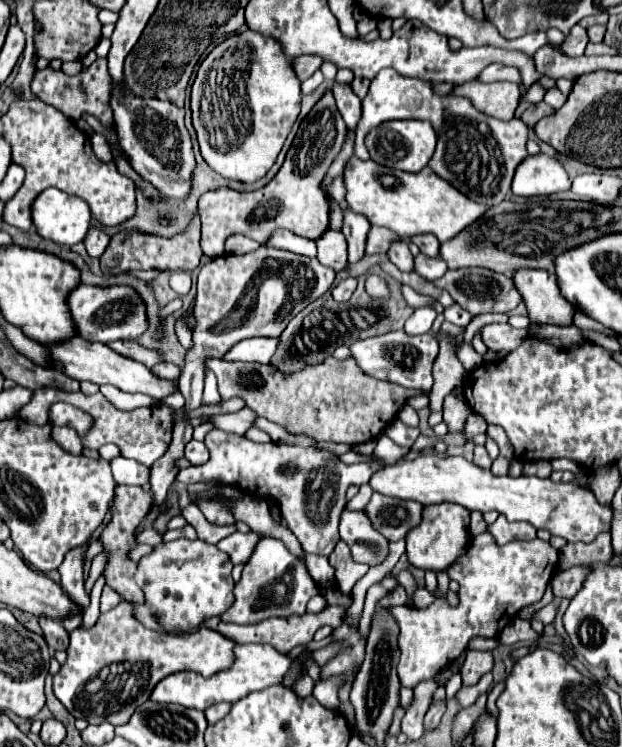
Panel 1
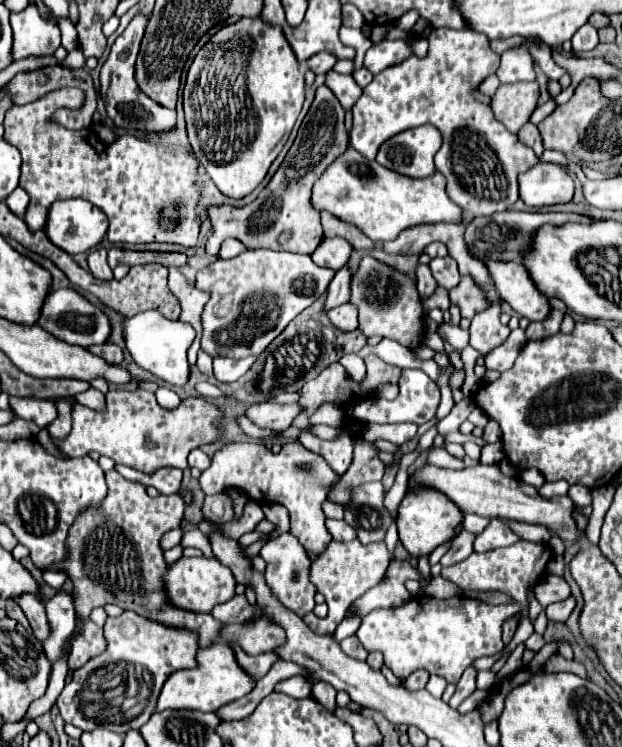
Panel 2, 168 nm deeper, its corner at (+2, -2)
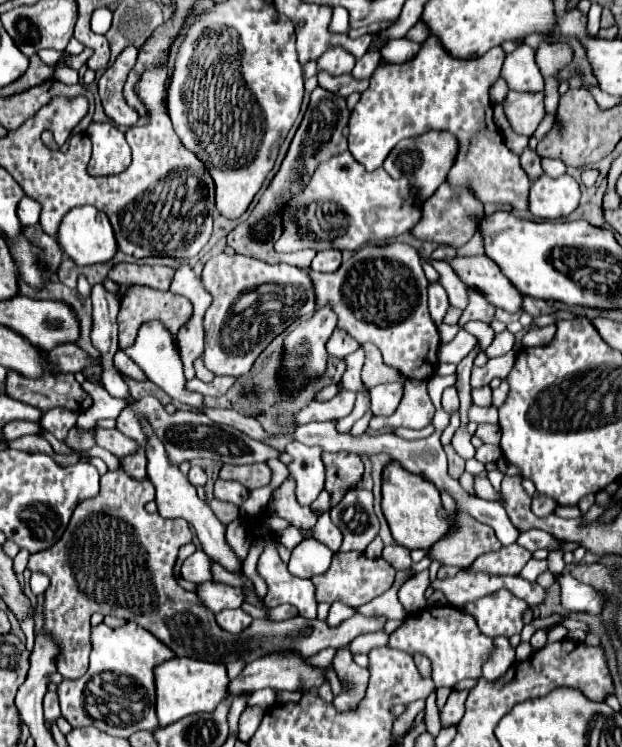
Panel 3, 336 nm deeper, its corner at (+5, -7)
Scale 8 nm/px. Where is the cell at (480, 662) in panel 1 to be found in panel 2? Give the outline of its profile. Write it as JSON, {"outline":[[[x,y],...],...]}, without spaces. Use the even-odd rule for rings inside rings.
{"outline":[[[473,667],[465,669],[461,681],[457,683],[457,691],[455,691],[455,695],[451,697],[451,701],[449,701],[449,705],[451,705],[453,709],[457,709],[457,707],[475,691],[475,677],[477,677],[477,671],[475,671]]]}

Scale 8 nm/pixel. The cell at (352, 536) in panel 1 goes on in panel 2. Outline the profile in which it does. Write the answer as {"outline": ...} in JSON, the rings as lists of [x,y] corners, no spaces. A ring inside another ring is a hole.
{"outline":[[[327,519],[327,529],[335,541],[351,541],[355,539],[355,529],[347,525],[343,519]]]}

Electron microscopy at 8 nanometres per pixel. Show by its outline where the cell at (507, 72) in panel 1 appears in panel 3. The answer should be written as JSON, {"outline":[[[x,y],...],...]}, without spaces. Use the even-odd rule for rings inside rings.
{"outline":[[[526,44],[506,54],[500,78],[506,80],[510,90],[524,90],[524,92],[544,90],[544,78],[538,70],[538,64],[534,62],[534,50]]]}

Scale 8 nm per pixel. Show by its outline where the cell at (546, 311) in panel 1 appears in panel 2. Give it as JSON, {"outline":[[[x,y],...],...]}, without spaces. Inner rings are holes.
{"outline":[[[485,261],[485,267],[499,291],[501,299],[529,321],[543,321],[551,307],[547,299],[537,293],[525,267],[517,261]]]}

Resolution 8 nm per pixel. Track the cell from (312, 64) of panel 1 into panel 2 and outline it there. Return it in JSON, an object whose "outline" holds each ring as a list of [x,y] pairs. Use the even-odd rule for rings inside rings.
{"outline":[[[317,53],[313,55],[309,61],[307,61],[307,67],[313,71],[313,73],[327,73],[333,69],[333,65],[337,63],[337,57],[333,57],[331,53]]]}

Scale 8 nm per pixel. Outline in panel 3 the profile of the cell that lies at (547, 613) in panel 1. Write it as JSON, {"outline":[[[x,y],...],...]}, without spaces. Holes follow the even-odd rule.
{"outline":[[[566,572],[556,574],[556,582],[560,584],[560,604],[568,612],[584,612],[584,614],[598,614],[604,596],[598,594],[592,586],[578,582]]]}

